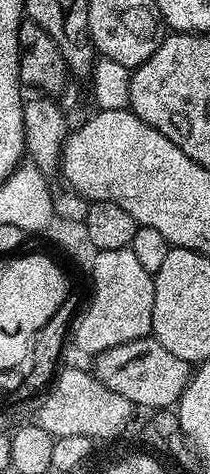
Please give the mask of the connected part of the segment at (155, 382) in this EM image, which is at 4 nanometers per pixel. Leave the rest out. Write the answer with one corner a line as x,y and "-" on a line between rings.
152,336
107,348
107,352
96,355
92,362
92,373
104,386
111,388
111,392
119,392
119,396
131,400
134,407
150,406
153,412
176,407
191,377
190,363
179,360
179,356
171,356
171,352

